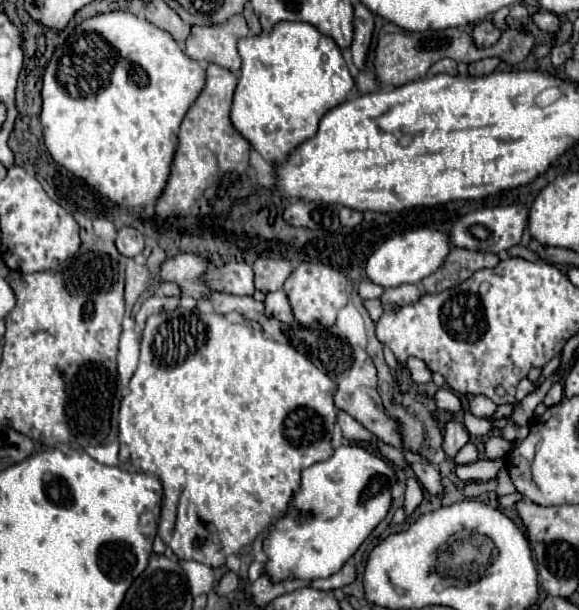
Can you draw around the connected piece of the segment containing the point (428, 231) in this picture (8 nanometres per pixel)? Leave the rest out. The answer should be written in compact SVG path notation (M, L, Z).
M416 228L408 230L404 234L388 238L370 258L366 264L366 274L374 284L380 284L384 288L400 286L400 284L414 284L432 272L436 272L442 266L442 260L446 260L450 252L450 236L446 232L434 230L434 228Z

